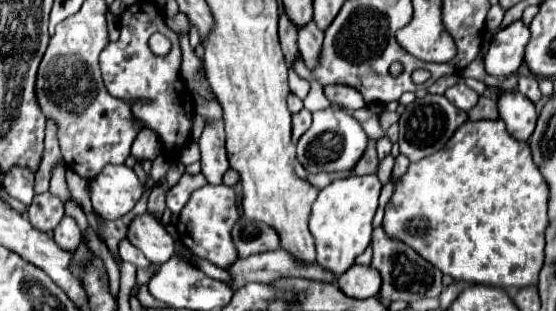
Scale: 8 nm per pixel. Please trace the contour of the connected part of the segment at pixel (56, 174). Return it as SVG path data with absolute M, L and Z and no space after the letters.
M56 165L52 169L52 181L50 181L50 191L54 195L58 195L62 201L66 201L66 197L70 197L70 191L68 191L68 185L64 179L64 171L66 171L64 165Z

